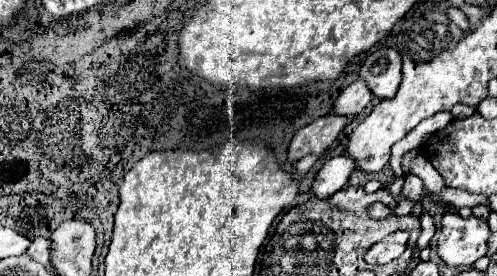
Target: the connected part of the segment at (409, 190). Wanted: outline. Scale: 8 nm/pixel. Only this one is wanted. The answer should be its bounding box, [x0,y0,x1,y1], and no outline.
[403,174,425,200]

